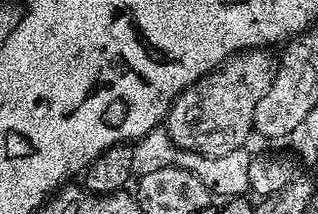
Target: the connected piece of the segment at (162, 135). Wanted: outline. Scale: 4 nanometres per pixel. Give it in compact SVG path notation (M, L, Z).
M164 128L151 131L150 134L135 141L131 149L131 170L135 177L139 178L151 174L153 171L166 168L180 168L190 170L196 178L201 179L202 184L206 186L209 193L224 196L222 198L241 197L250 190L249 172L253 157L251 153L247 153L247 149L239 148L224 155L204 156L177 147L169 137L167 129Z

